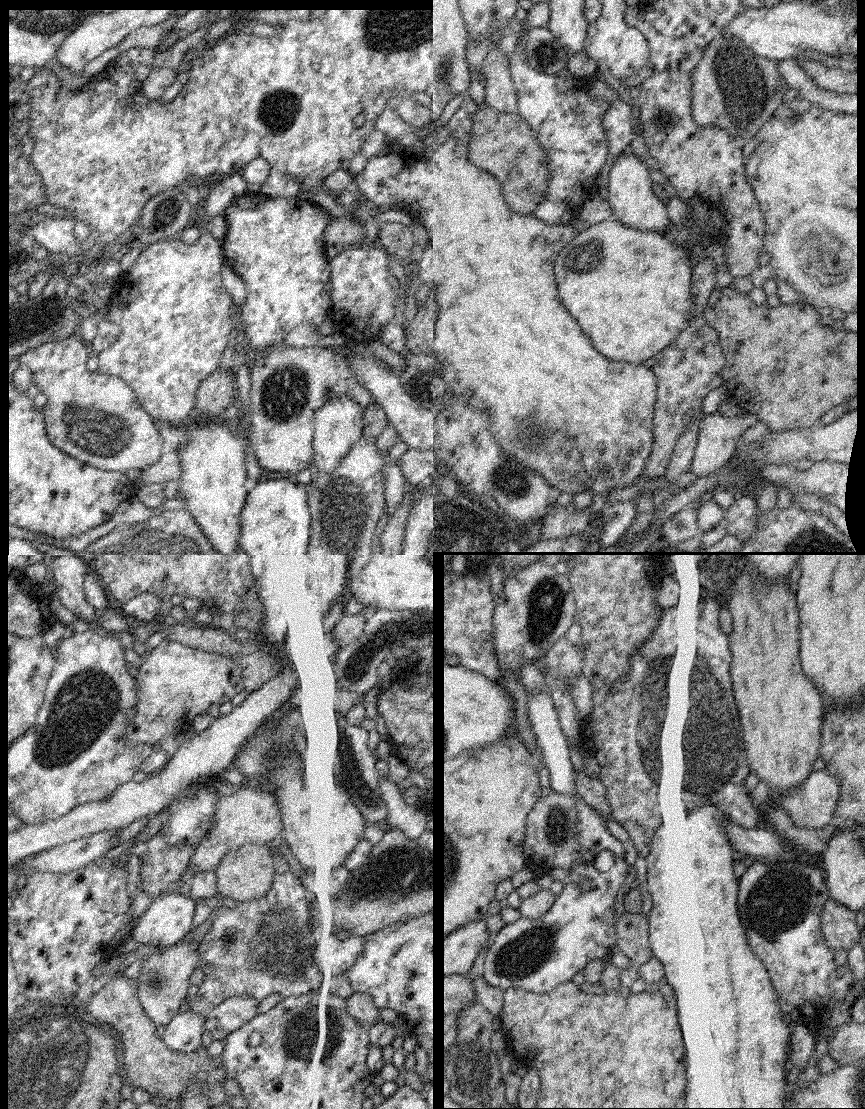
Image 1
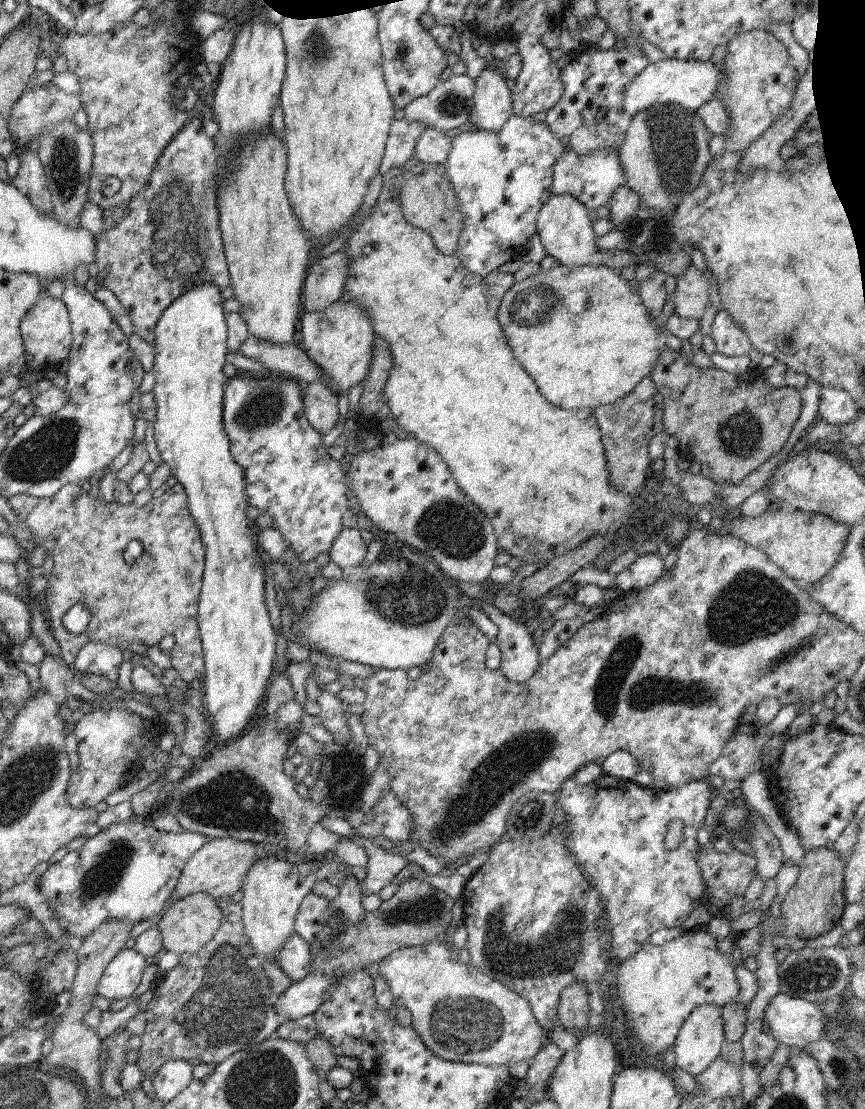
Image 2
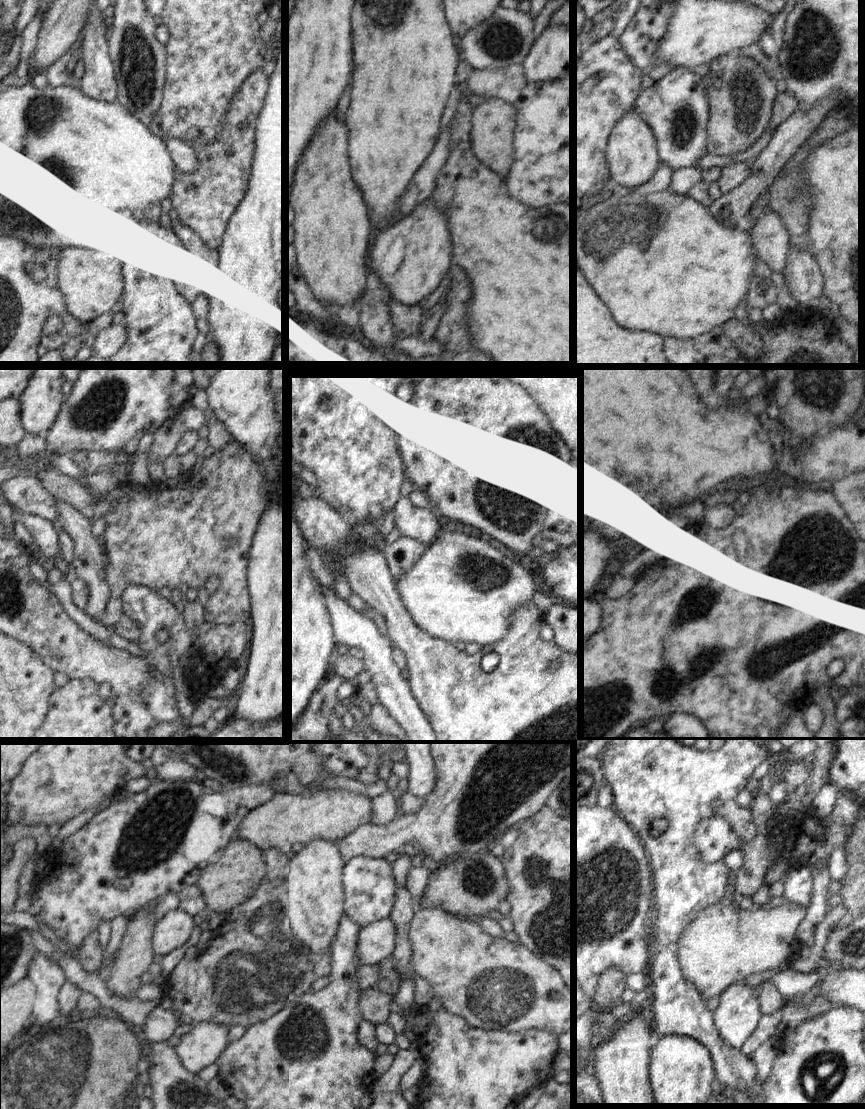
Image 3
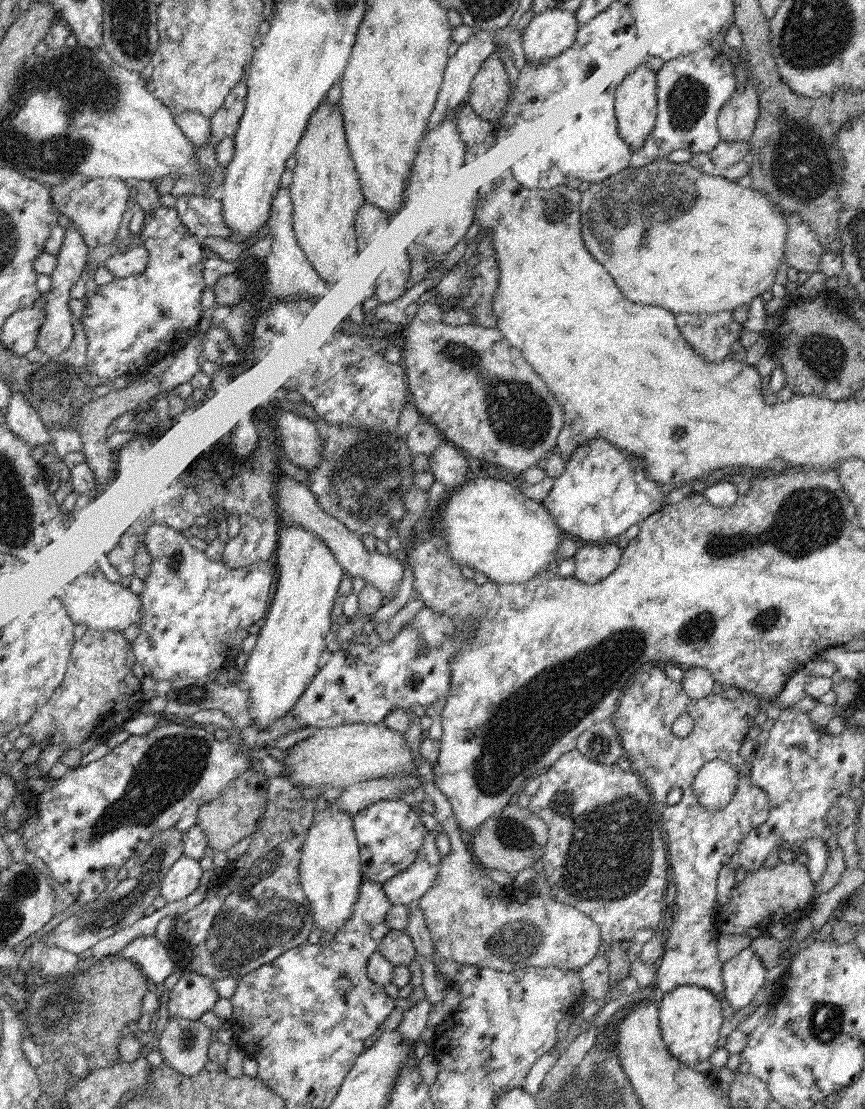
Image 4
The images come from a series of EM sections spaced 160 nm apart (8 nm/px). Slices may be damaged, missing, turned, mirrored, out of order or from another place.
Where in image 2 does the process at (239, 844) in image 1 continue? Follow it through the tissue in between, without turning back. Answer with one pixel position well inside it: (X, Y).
(218, 868)

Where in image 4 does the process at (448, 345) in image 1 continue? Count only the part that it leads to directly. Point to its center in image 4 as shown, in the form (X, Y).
(622, 372)

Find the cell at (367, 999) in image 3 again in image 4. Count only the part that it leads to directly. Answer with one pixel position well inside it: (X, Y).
(398, 948)

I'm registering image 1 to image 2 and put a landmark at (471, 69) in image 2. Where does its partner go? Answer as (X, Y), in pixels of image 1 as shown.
(545, 16)

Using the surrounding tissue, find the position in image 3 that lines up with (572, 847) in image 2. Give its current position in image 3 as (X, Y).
(616, 808)

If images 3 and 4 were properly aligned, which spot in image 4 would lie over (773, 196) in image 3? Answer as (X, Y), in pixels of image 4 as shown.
(774, 171)

